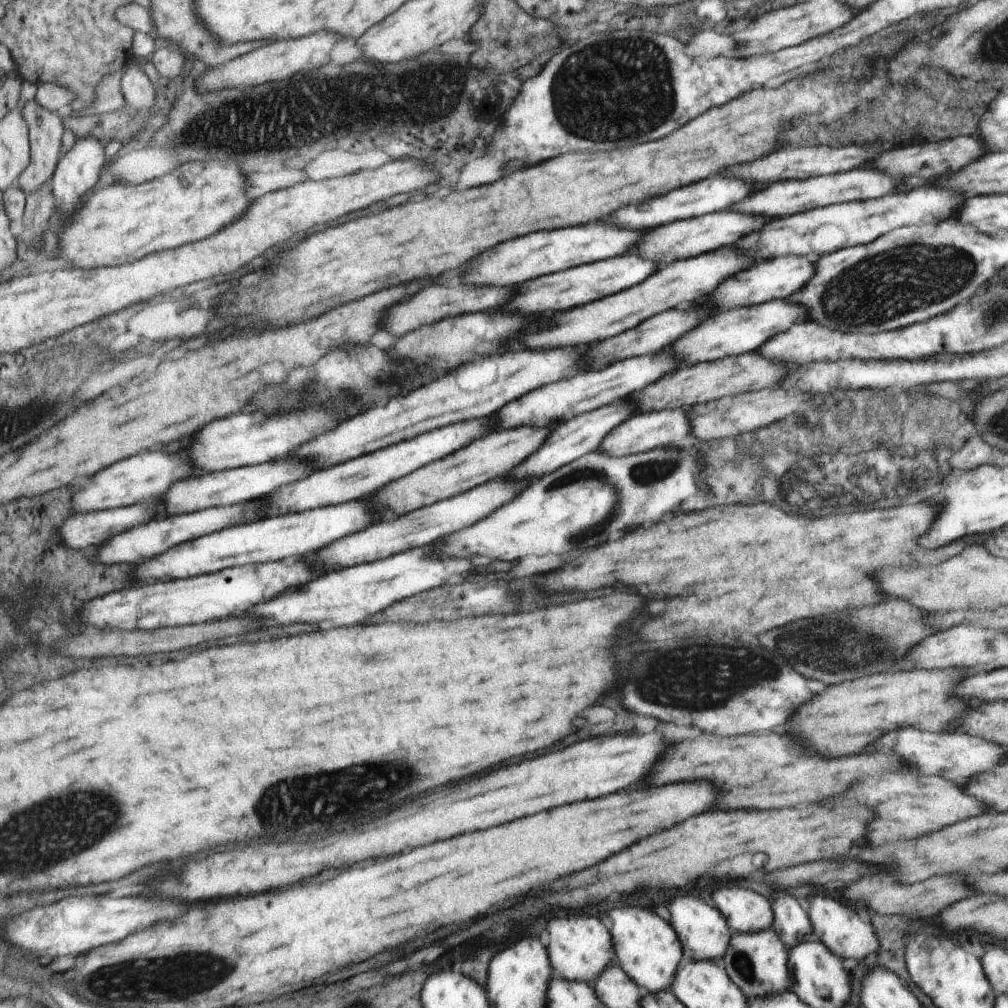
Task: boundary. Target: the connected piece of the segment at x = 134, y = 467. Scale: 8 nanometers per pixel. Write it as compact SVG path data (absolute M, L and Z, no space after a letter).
M147 450L143 454L137 454L135 458L127 458L123 462L117 462L115 466L109 466L107 470L101 470L87 484L75 486L71 504L75 512L91 512L149 502L151 498L159 498L163 492L167 492L175 482L185 480L189 476L193 476L193 468L189 462L185 462L185 454Z

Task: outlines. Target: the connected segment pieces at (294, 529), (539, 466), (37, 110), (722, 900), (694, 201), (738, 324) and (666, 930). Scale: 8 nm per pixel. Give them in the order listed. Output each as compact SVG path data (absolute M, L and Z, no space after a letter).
M363 502L329 506L329 508L319 508L319 510L311 510L311 512L303 512L303 514L267 517L259 522L231 526L227 530L213 532L209 536L195 538L187 544L171 548L171 550L167 550L167 554L161 554L161 556L149 560L149 564L143 562L133 572L133 576L143 582L147 582L147 580L165 582L169 578L186 579L250 564L297 560L299 556L315 552L315 550L331 544L333 540L339 540L347 534L363 530L365 526L369 526L373 522L375 522L375 516L365 508Z
M629 401L605 405L574 416L571 420L563 421L559 426L557 424L551 426L550 434L546 438L545 444L541 448L534 450L525 460L518 462L513 468L510 468L509 472L505 474L505 478L513 480L513 476L515 476L515 480L523 480L523 478L531 480L531 478L542 477L576 458L595 451L605 434L609 433L613 427L619 425L627 417L638 412L632 404L633 402Z
M36 100L27 102L25 108L23 108L23 116L25 116L25 120L29 124L29 130L31 130L31 164L19 176L19 186L27 193L36 191L44 184L49 184L57 174L59 160L61 160L61 148L63 148L63 134L65 134L68 126L64 122L63 114L43 108Z
M719 888L711 894L715 906L736 933L758 933L771 926L771 909L767 900L743 888Z
M715 176L703 182L695 182L695 186L683 186L679 190L671 190L671 194L661 194L659 198L650 198L647 201L623 206L623 210L617 210L615 214L611 214L611 224L615 225L617 222L619 227L629 227L634 231L653 229L663 223L725 211L729 204L745 196L750 197L751 193L757 193L760 188L759 182L739 182L733 178Z
M771 300L761 306L749 306L749 308L733 308L729 312L717 312L711 318L703 320L693 330L679 336L675 342L665 346L665 352L671 352L681 358L683 364L695 364L695 362L709 362L723 356L737 356L745 352L753 352L759 348L769 336L787 330L794 322L807 321L807 309L804 306L793 306L787 302Z
M615 908L607 916L611 918L610 933L617 966L637 984L642 994L669 990L681 960L680 940L671 926L641 908Z

